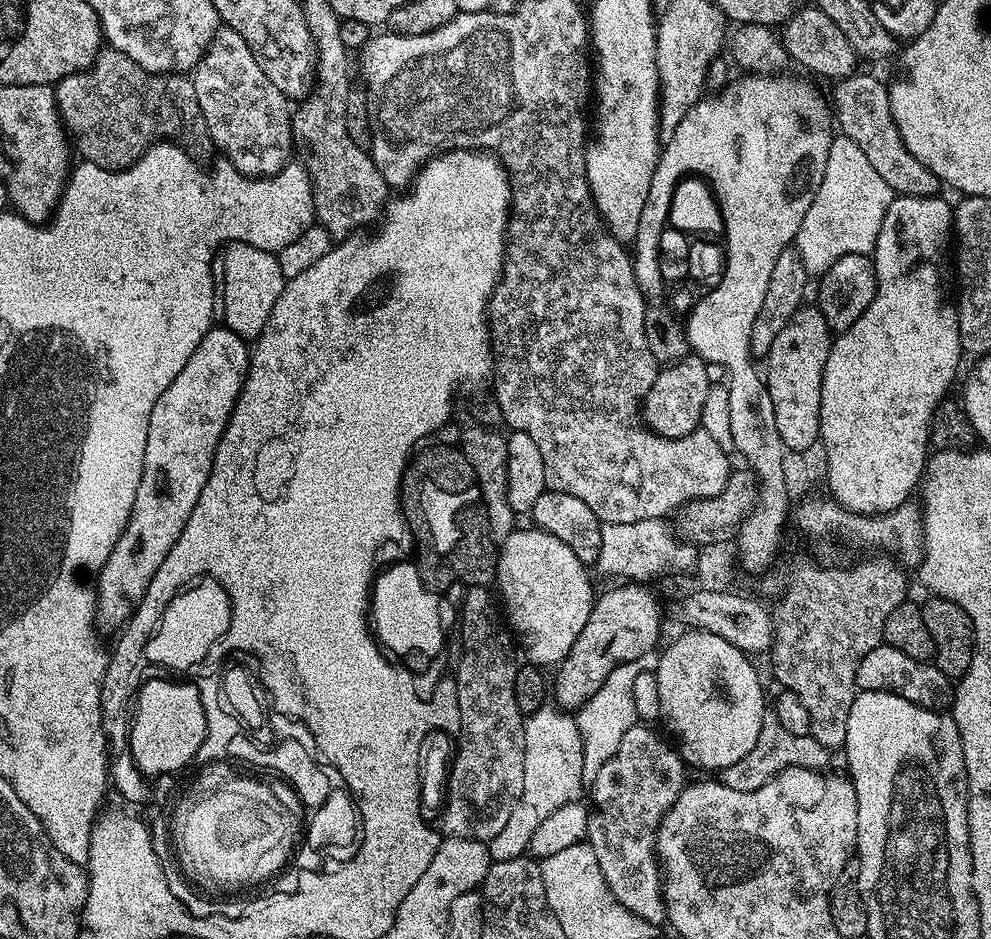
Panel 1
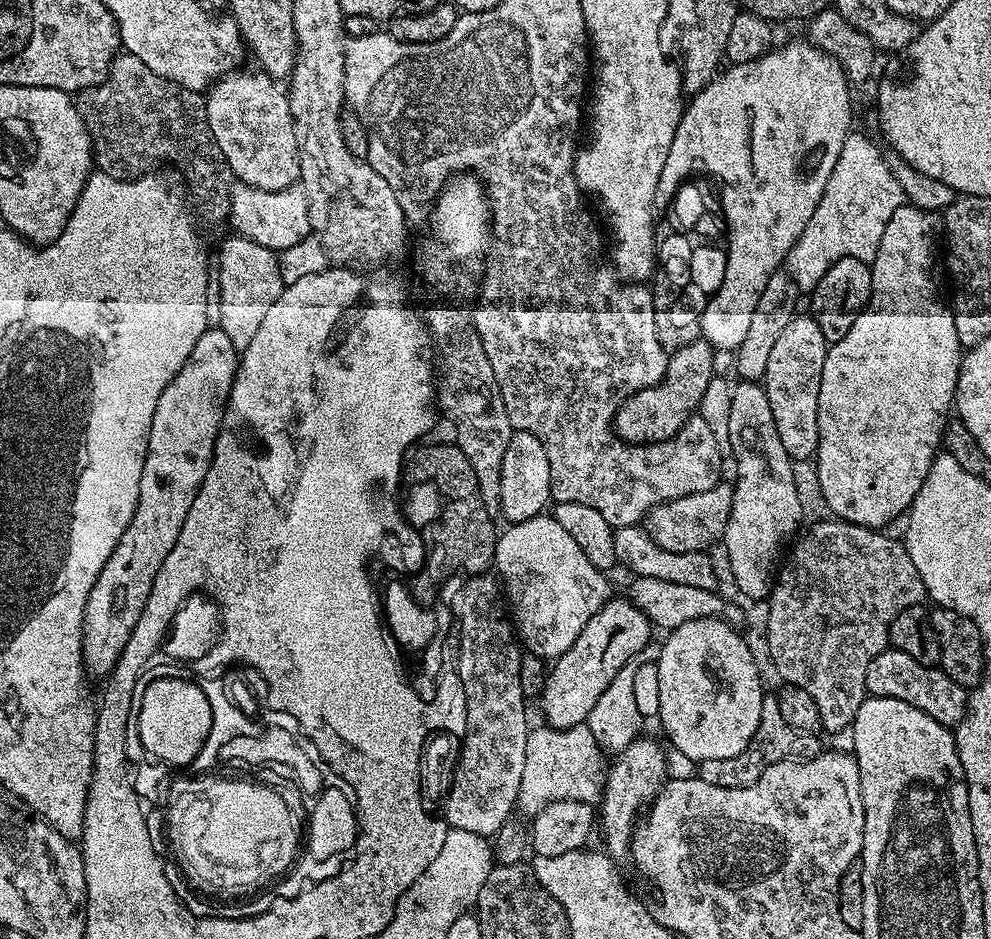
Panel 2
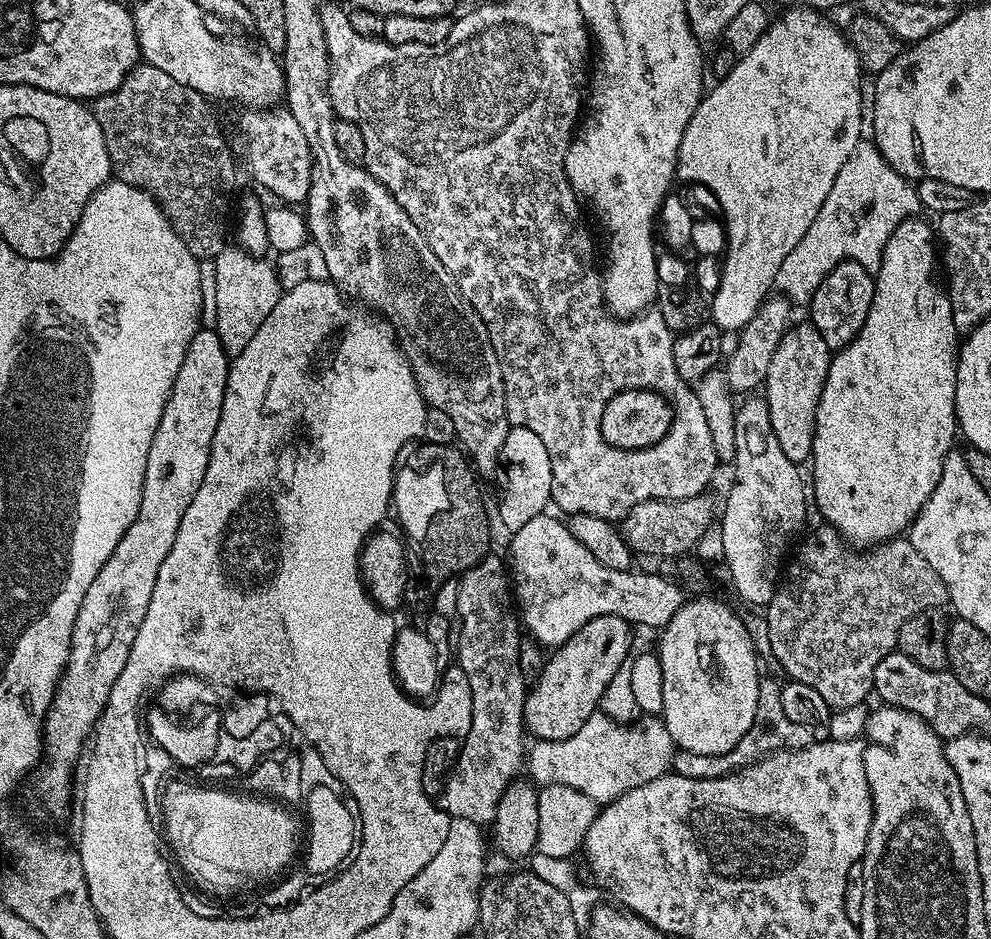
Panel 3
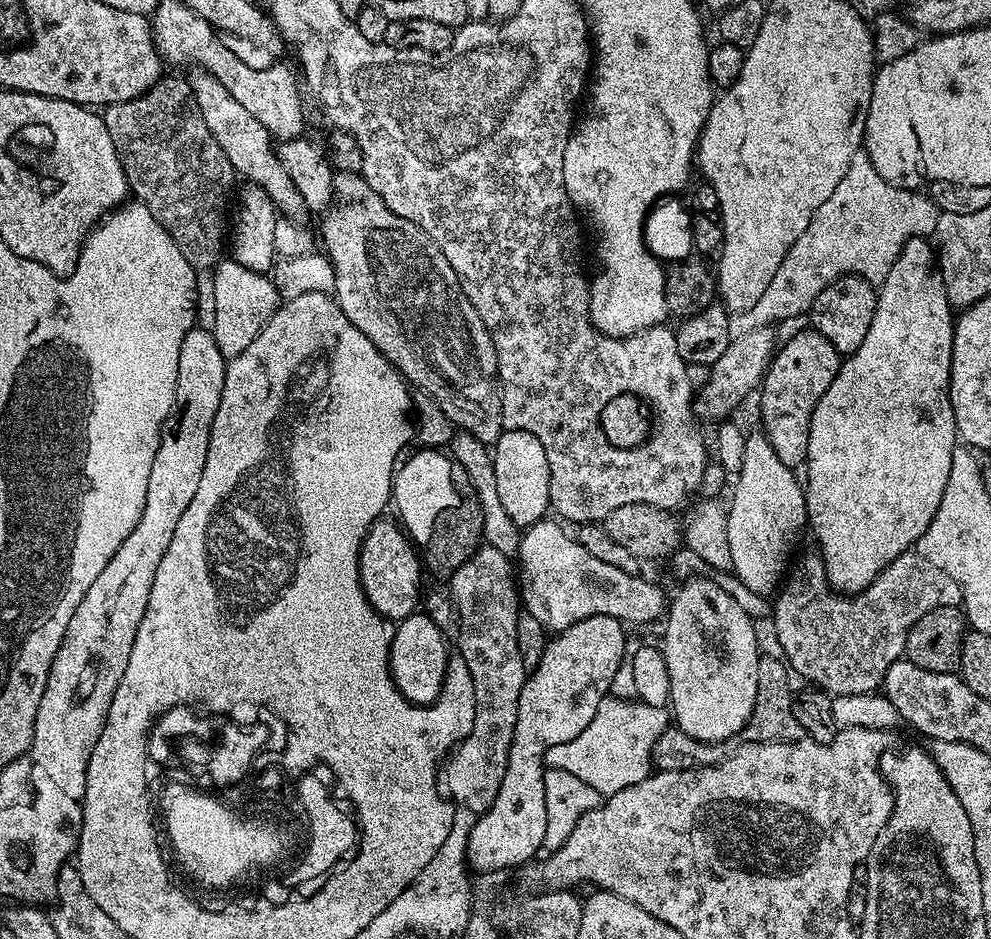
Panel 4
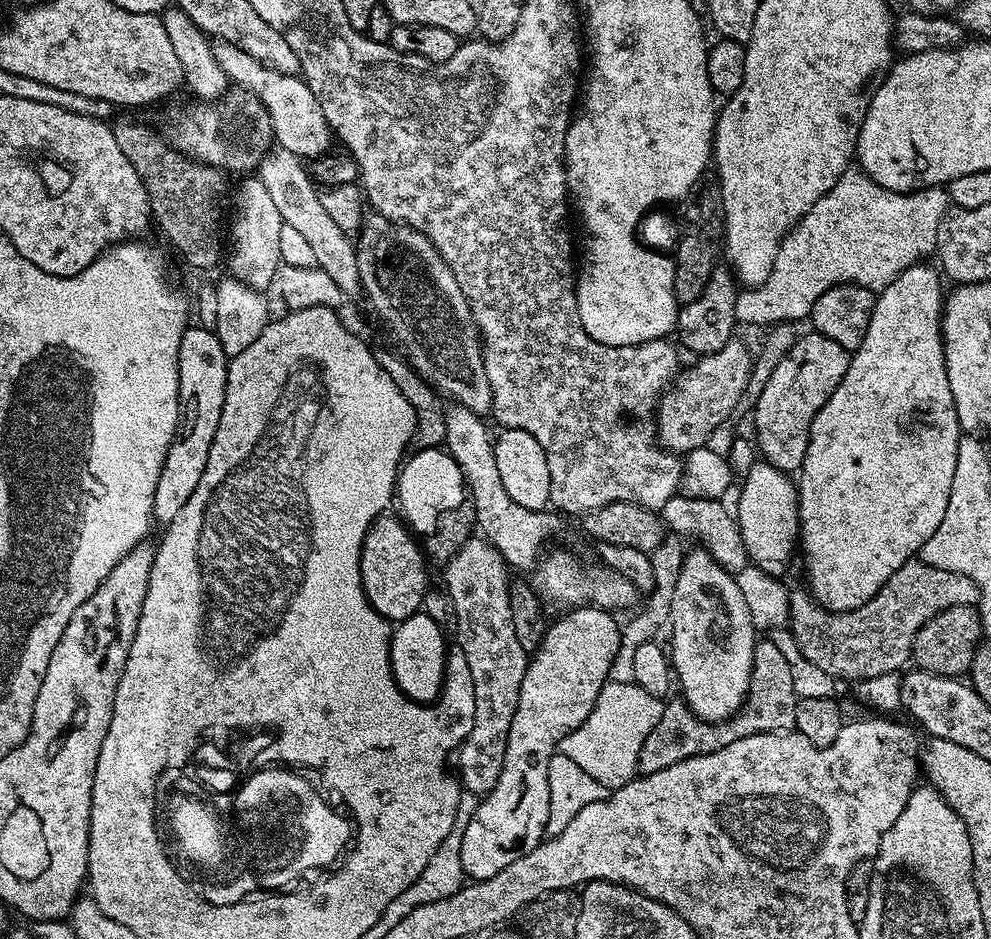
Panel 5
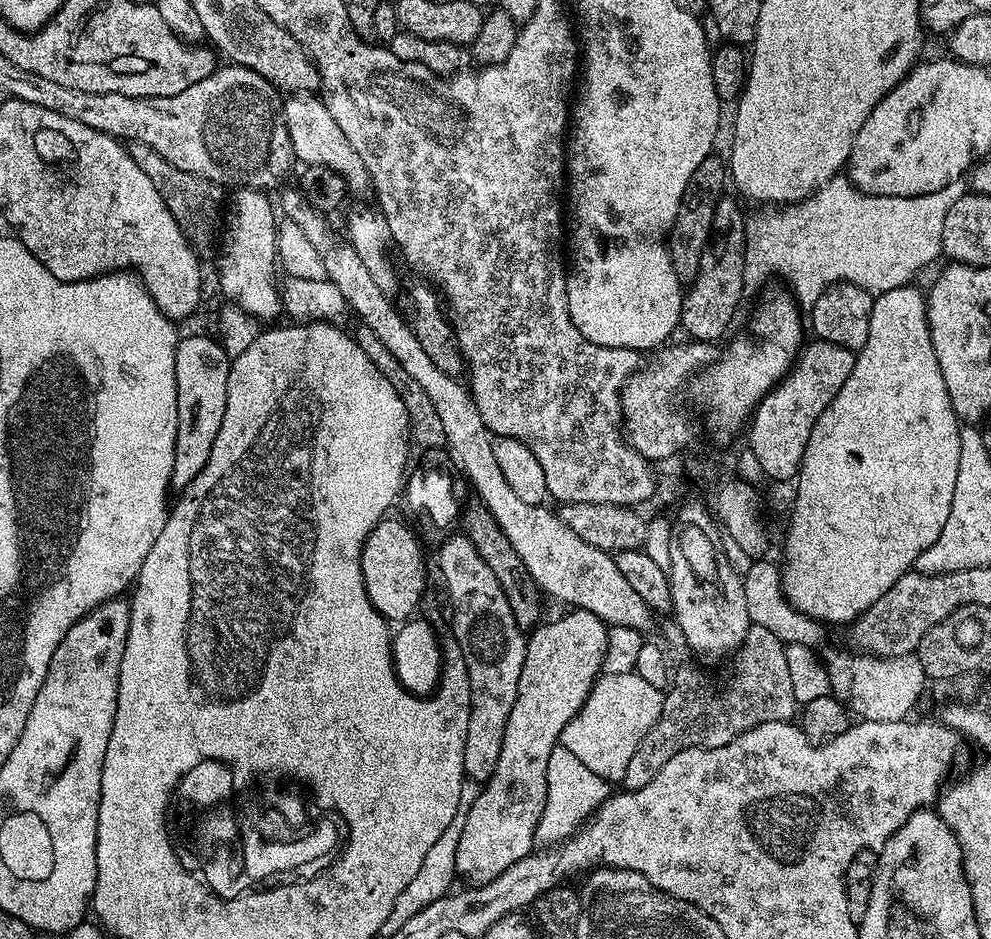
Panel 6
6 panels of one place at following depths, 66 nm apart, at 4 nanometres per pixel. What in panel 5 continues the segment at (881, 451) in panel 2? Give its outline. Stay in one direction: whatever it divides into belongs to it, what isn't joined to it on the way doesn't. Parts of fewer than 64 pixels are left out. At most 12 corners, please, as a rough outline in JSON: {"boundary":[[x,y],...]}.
{"boundary":[[928,262],[876,296],[798,470],[849,612],[942,526],[962,433]]}

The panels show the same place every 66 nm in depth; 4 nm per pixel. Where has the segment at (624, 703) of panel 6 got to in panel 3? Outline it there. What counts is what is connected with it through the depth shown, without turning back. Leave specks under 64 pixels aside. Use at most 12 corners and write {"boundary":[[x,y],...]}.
{"boundary":[[597,714],[537,739],[540,786],[633,784],[669,771],[663,719]]}

